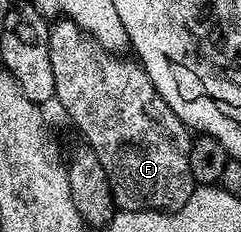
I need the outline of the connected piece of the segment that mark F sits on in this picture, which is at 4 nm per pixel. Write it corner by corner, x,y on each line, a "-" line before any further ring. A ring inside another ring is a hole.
57,19
49,27
51,72
55,75
55,101
65,108
73,125
82,133
84,144
90,145
107,171
114,206
126,213
150,209
152,213
171,213
181,209
191,199
195,188
191,175
190,156
194,138
188,125
182,123
175,111
151,83
144,68
136,60
124,61
124,56
102,49
91,37
85,36
73,21

